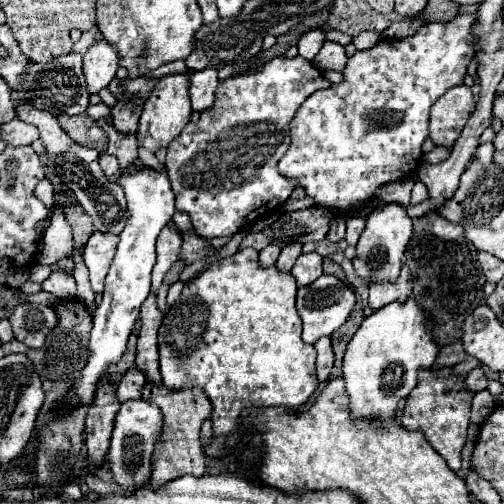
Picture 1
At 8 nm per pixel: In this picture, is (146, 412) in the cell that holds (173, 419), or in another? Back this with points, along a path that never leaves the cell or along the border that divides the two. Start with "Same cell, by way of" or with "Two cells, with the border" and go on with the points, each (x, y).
Two cells, with the border (141, 397), (144, 400), (156, 403), (163, 416), (160, 437), (152, 456), (150, 479)

